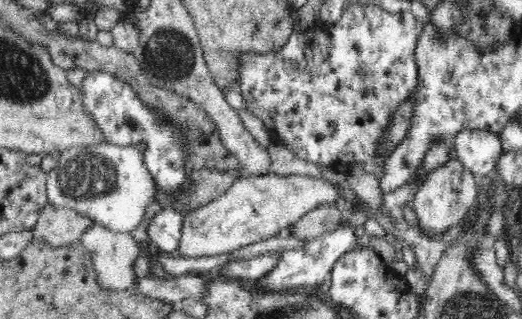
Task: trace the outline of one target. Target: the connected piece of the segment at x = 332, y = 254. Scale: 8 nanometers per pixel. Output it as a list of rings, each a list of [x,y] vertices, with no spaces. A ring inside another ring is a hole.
[[[343,218],[335,230],[313,238],[313,240],[307,240],[304,247],[295,248],[294,250],[285,249],[281,256],[279,256],[277,264],[267,274],[264,274],[255,281],[261,283],[262,286],[270,287],[271,290],[302,286],[311,288],[329,278],[332,266],[337,259],[342,254],[353,250],[358,250],[355,229]]]

